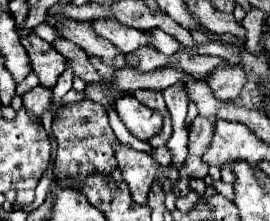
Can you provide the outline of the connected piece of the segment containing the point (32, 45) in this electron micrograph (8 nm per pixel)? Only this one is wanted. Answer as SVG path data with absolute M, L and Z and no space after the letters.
M36 34L22 36L20 42L28 50L28 56L32 60L32 68L40 86L50 88L50 82L57 82L60 74L64 72L66 59L52 44L42 40Z

